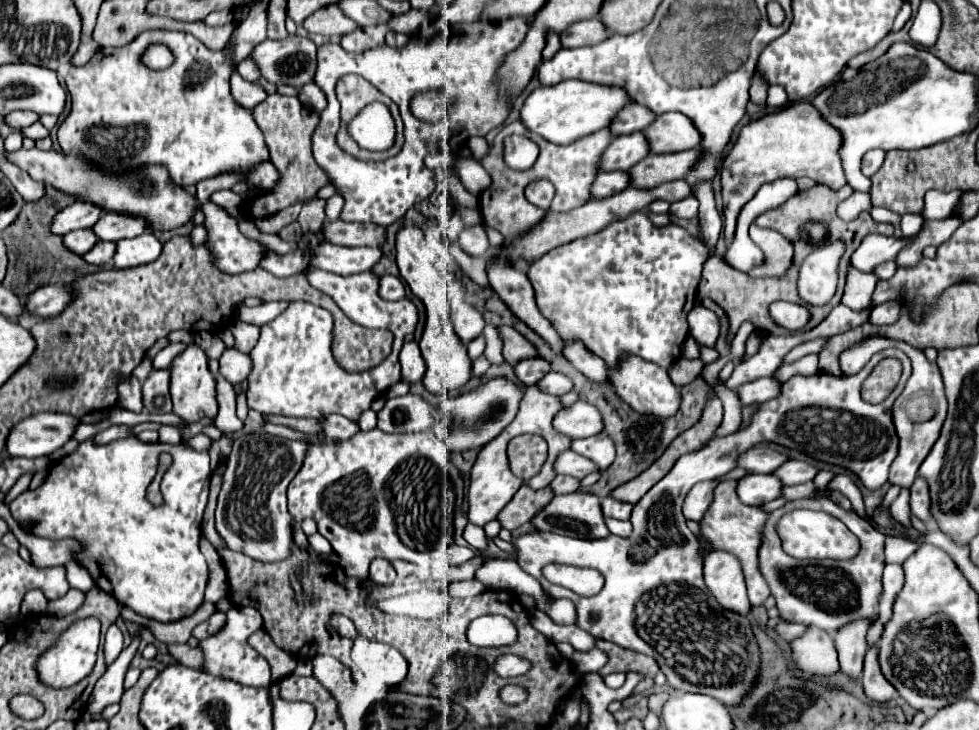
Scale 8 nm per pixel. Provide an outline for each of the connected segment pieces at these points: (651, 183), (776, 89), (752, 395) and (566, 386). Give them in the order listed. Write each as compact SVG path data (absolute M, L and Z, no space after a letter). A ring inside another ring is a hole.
M696 148L684 152L672 152L672 154L648 154L648 158L638 162L630 170L632 186L654 188L662 182L684 178L700 156L702 152Z
M770 86L768 88L768 106L772 108L784 108L788 104L788 94L782 86Z
M760 378L754 382L742 384L738 388L738 394L740 394L742 404L750 406L750 404L760 404L760 402L768 402L776 398L780 394L780 386L782 384L776 378Z
M548 372L540 382L538 382L538 388L548 392L548 394L554 394L554 396L562 396L566 392L570 392L574 388L572 380L560 372Z

